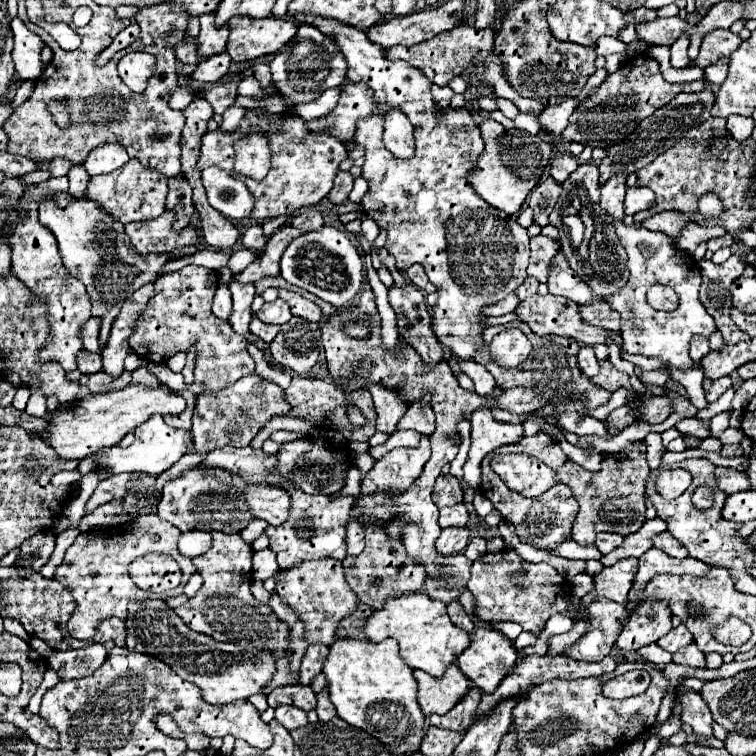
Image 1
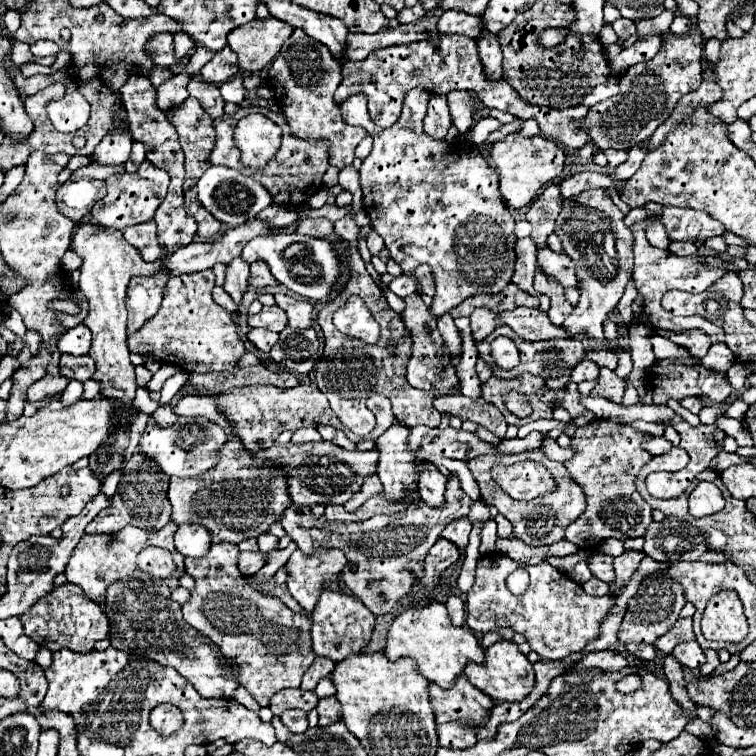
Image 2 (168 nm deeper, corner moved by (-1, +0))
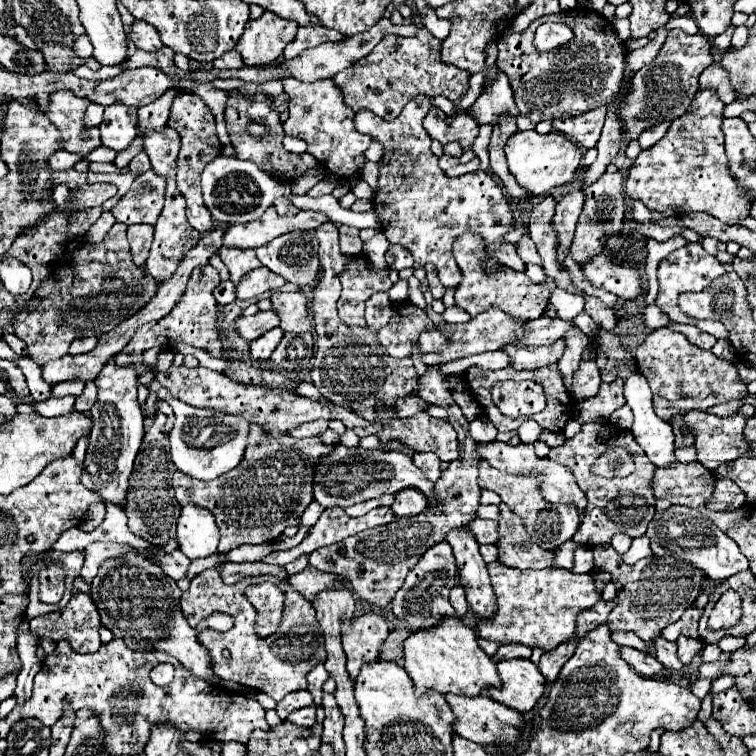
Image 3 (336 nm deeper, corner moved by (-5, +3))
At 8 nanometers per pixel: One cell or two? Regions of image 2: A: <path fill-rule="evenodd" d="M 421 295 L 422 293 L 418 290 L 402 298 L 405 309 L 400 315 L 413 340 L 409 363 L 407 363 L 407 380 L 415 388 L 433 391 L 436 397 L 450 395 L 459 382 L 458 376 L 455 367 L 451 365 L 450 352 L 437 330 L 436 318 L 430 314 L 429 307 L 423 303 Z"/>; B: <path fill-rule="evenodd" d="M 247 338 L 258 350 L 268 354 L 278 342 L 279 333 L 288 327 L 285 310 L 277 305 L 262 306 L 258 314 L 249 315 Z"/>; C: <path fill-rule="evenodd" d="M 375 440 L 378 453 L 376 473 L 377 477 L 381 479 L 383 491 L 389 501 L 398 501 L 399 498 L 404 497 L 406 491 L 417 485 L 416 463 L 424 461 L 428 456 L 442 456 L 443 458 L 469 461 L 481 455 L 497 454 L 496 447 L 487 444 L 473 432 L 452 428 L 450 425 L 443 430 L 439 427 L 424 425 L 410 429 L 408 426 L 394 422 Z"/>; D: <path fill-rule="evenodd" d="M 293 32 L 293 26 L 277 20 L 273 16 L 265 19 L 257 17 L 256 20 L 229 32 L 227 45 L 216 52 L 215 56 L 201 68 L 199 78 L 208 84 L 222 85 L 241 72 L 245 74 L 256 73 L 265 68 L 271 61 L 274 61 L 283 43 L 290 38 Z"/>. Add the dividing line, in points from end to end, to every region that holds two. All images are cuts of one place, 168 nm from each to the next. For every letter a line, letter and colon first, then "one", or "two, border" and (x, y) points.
A: one
B: two, border (249, 327), (265, 327), (278, 333)
C: two, border (410, 429), (407, 437), (407, 448), (413, 454), (416, 462)
D: two, border (227, 45), (236, 55), (241, 71)

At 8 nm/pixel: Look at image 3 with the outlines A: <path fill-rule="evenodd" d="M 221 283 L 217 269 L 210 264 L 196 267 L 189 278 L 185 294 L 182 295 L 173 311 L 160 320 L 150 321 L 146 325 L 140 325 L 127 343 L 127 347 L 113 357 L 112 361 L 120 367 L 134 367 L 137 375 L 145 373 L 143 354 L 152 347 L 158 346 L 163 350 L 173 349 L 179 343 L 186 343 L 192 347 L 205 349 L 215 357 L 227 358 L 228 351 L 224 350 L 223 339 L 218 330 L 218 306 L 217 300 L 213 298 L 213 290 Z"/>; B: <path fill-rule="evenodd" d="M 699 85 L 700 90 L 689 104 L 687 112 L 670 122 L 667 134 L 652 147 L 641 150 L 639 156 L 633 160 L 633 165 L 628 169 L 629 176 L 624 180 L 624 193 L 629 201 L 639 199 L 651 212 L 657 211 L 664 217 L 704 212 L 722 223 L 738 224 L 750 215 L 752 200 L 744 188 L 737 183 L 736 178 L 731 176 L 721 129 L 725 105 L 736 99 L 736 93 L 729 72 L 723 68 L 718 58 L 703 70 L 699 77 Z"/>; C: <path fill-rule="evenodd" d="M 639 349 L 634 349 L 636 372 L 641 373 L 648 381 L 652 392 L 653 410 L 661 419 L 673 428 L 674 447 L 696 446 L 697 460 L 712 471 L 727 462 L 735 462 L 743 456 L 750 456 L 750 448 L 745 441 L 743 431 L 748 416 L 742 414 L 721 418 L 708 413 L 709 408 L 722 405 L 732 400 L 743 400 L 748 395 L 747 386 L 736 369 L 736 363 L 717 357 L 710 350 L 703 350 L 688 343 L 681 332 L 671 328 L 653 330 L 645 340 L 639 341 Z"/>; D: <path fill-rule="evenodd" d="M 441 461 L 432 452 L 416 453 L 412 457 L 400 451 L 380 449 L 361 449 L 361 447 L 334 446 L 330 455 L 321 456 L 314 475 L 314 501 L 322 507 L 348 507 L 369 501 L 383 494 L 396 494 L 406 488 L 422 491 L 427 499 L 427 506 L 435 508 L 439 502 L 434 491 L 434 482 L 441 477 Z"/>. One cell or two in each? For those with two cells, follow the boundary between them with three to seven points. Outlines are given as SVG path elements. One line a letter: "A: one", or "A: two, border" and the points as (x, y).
A: one
B: two, border (700, 89), (712, 87), (726, 103)
C: two, border (707, 412), (691, 410), (683, 417), (685, 426), (693, 434), (694, 444)
D: two, border (413, 458), (412, 462), (433, 482)

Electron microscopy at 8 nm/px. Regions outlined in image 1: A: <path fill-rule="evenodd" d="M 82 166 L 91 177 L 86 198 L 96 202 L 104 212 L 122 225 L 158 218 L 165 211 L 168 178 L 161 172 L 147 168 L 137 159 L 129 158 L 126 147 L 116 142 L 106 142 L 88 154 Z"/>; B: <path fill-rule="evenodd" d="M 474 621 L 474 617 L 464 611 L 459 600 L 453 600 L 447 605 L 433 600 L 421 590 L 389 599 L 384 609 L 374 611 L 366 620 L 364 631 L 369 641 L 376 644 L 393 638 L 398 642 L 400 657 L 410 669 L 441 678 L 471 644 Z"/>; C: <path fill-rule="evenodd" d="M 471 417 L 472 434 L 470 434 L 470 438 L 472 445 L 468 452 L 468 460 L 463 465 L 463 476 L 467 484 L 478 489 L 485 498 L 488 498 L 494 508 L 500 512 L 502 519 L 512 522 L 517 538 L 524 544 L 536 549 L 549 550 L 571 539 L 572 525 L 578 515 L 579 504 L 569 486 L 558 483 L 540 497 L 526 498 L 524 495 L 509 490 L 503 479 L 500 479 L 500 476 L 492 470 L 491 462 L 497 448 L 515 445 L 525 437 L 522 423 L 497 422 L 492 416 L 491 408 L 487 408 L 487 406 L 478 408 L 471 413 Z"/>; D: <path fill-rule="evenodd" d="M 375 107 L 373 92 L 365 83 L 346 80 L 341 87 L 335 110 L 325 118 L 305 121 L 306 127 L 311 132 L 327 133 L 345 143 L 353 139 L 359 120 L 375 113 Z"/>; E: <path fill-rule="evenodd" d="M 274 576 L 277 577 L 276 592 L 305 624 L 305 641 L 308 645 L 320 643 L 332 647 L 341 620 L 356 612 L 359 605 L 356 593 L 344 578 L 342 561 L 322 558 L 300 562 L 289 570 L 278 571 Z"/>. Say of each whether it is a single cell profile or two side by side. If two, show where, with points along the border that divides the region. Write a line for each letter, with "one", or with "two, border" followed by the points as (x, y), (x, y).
A: two, border (130, 158), (110, 172), (91, 177)
B: two, border (447, 605), (446, 613), (449, 619), (471, 634)
C: two, border (494, 452), (490, 451), (480, 462), (478, 489)
D: one
E: one

